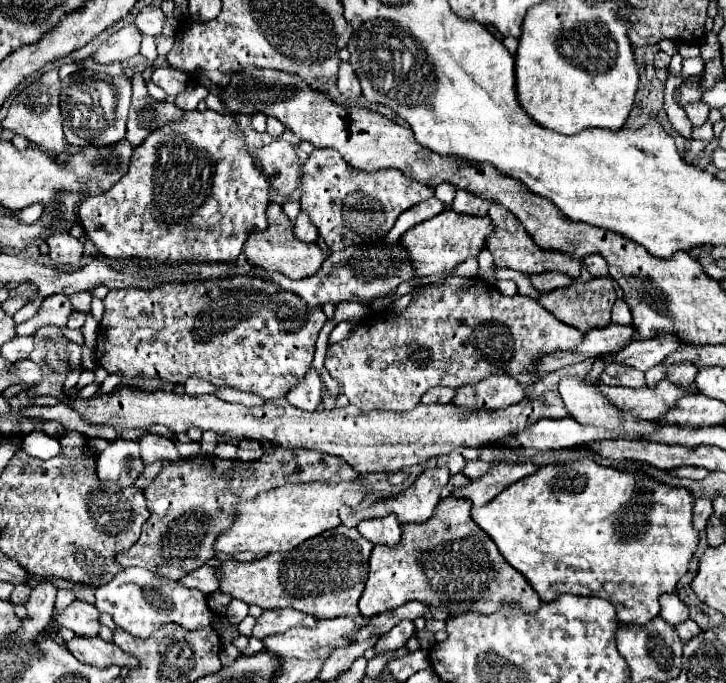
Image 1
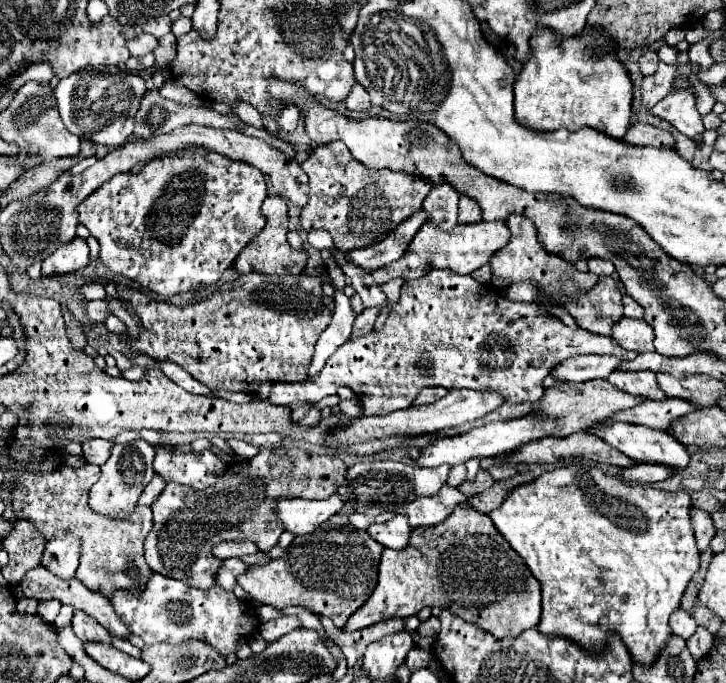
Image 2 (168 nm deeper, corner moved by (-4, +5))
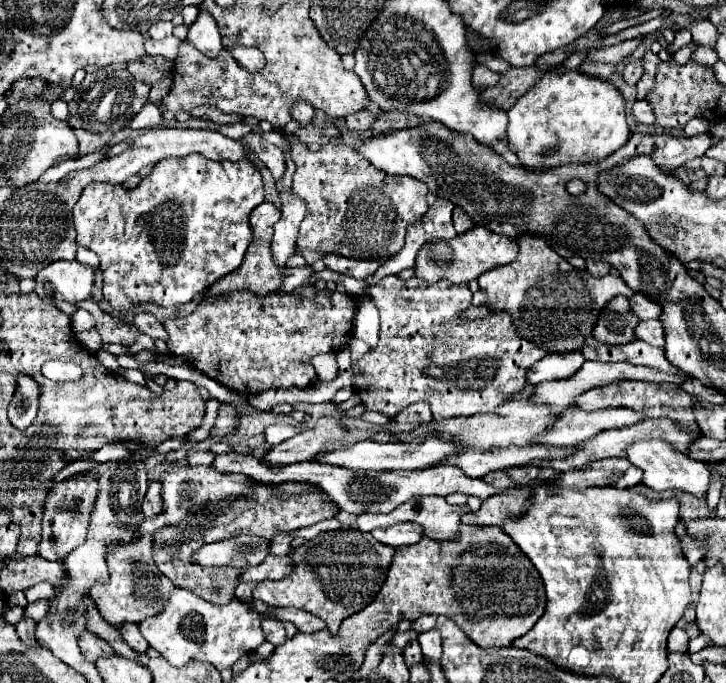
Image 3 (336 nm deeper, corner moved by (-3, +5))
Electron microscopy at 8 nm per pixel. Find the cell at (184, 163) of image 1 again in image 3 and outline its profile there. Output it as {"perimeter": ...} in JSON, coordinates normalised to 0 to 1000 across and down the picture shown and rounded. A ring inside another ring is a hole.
{"perimeter":[[[255,228],[249,234],[222,234],[211,246],[211,252],[189,269],[189,275],[169,275],[167,269],[142,269],[142,266],[128,266],[123,269],[112,290],[106,293],[101,305],[101,325],[106,337],[106,357],[128,366],[136,381],[139,381],[139,395],[142,395],[142,433],[150,439],[156,454],[180,454],[183,448],[194,442],[211,442],[216,448],[249,448],[255,442],[263,442],[269,433],[280,430],[291,416],[296,416],[304,404],[326,395],[335,384],[337,366],[348,351],[348,334],[343,328],[343,316],[351,302],[362,296],[362,264],[357,255],[357,246],[346,234],[329,234],[329,237],[291,237],[282,234],[282,228]]]}

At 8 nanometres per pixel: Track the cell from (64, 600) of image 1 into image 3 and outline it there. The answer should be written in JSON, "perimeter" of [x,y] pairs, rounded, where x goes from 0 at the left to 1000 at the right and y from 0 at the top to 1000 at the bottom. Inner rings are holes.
{"perimeter":[[[51,878],[34,890],[34,902],[43,902],[45,908],[59,908],[62,896],[67,896],[67,878]]]}

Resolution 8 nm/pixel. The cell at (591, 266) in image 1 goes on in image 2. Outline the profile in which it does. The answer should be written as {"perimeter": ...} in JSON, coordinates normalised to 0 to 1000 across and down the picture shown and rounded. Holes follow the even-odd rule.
{"perimeter":[[[813,378],[810,392],[813,392],[813,398],[818,398],[824,404],[840,404],[846,398],[846,389],[835,381],[826,381],[826,378]]]}

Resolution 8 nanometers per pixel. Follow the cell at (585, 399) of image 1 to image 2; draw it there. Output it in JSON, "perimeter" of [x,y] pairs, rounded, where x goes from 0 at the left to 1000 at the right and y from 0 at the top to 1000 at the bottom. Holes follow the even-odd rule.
{"perimeter":[[[851,618],[851,621],[843,621],[837,627],[821,627],[821,630],[815,630],[815,635],[824,635],[832,647],[837,647],[840,653],[854,659],[865,671],[884,676],[884,679],[912,679],[912,682],[920,682],[928,691],[934,691],[934,688],[942,688],[950,676],[945,656],[928,638],[923,638],[923,633],[917,633],[917,630],[901,630],[901,627],[879,624],[879,621]]]}

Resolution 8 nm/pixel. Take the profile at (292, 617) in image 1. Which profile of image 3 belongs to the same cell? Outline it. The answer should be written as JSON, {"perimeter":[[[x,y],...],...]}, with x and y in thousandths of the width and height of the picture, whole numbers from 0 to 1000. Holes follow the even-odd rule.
{"perimeter":[[[362,908],[360,914],[362,925],[365,925],[365,934],[376,943],[376,946],[384,946],[395,937],[395,928],[393,928],[393,919],[384,908]]]}

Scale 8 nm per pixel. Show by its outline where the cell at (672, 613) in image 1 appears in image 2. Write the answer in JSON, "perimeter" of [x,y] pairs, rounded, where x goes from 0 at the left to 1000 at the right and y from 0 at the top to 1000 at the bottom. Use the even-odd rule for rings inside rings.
{"perimeter":[[[937,890],[934,896],[928,896],[923,902],[923,919],[926,919],[928,931],[937,931],[937,934],[948,937],[959,925],[959,911]]]}

